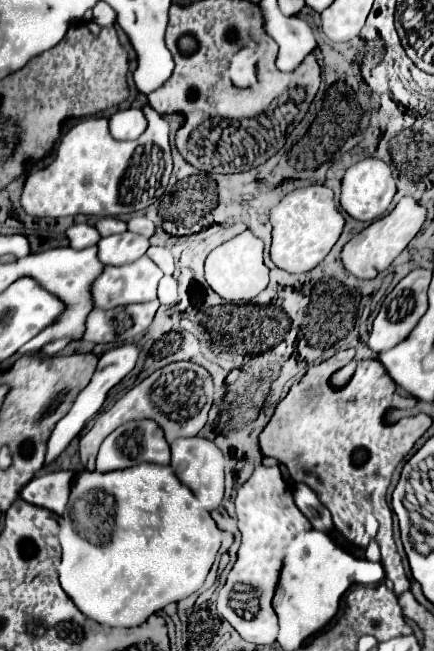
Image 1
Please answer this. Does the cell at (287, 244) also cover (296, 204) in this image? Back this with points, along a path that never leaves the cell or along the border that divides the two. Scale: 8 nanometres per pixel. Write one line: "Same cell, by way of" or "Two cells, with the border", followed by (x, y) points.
Same cell, by way of (296, 224)

